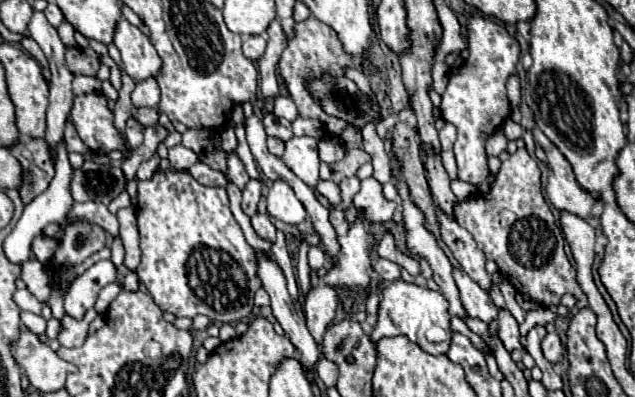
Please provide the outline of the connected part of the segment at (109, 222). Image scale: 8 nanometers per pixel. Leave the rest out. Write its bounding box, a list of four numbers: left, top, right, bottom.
[67,202,119,238]

